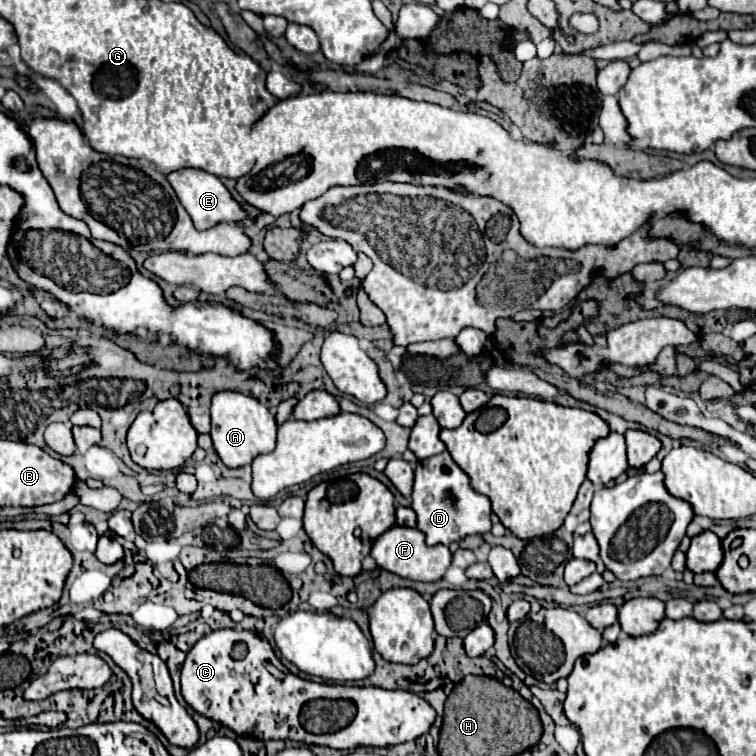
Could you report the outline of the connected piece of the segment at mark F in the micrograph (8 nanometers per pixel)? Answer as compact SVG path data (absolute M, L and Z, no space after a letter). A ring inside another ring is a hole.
M393 526L387 532L383 532L371 548L371 556L375 562L397 576L409 578L409 580L421 580L421 582L435 582L439 580L445 570L451 564L451 552L447 546L437 544L437 546L427 546L425 536L417 528L405 528L405 526Z

